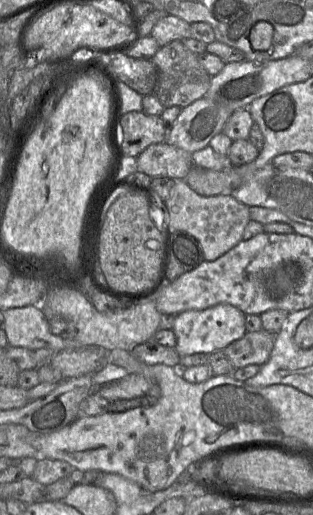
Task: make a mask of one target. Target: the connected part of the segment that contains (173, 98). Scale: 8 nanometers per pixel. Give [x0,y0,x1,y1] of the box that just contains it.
[151,41,211,108]

